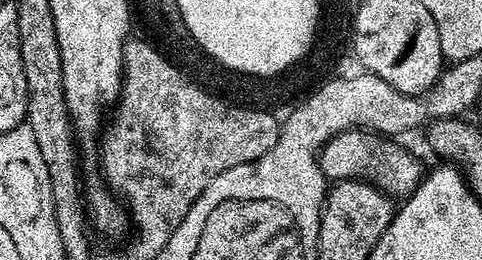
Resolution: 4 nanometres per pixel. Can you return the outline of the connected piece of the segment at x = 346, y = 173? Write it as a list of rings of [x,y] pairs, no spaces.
[[[364,129],[343,131],[334,136],[320,154],[320,168],[325,178],[332,181],[367,180],[389,197],[407,197],[415,194],[426,175],[426,167],[423,167],[406,148],[399,147],[388,139],[379,139],[378,136],[380,135]]]

